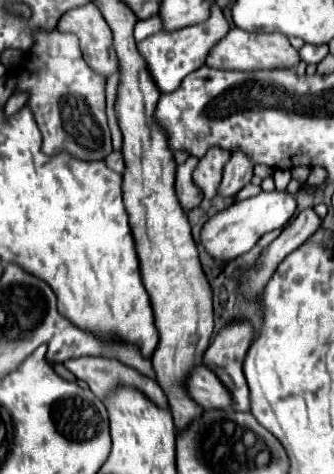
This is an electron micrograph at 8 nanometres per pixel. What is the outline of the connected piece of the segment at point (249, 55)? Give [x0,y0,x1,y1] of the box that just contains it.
[207,27,299,71]

